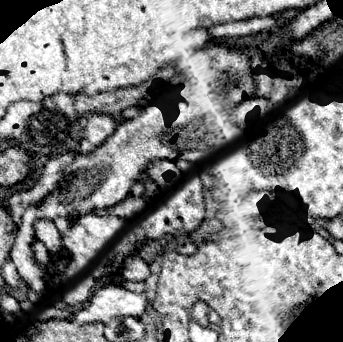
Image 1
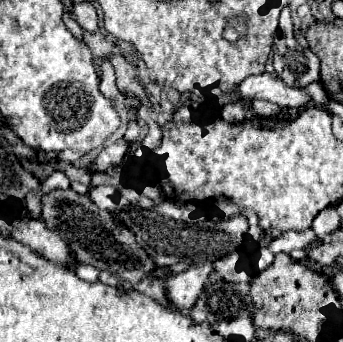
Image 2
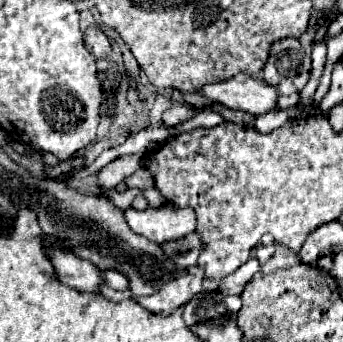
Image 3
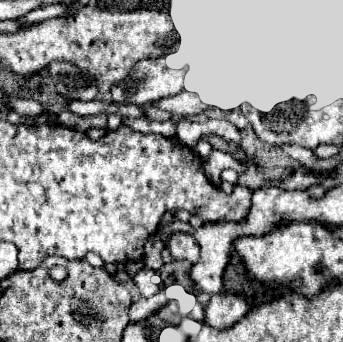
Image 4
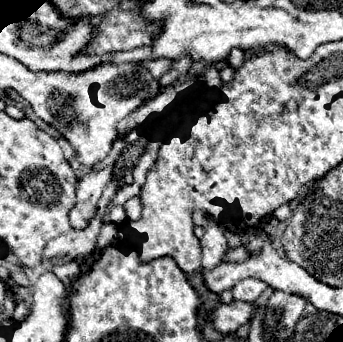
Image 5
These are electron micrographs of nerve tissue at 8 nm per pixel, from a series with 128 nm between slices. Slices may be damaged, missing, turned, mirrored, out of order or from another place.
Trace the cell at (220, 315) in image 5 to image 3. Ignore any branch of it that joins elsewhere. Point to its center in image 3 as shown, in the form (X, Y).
(73, 272)

